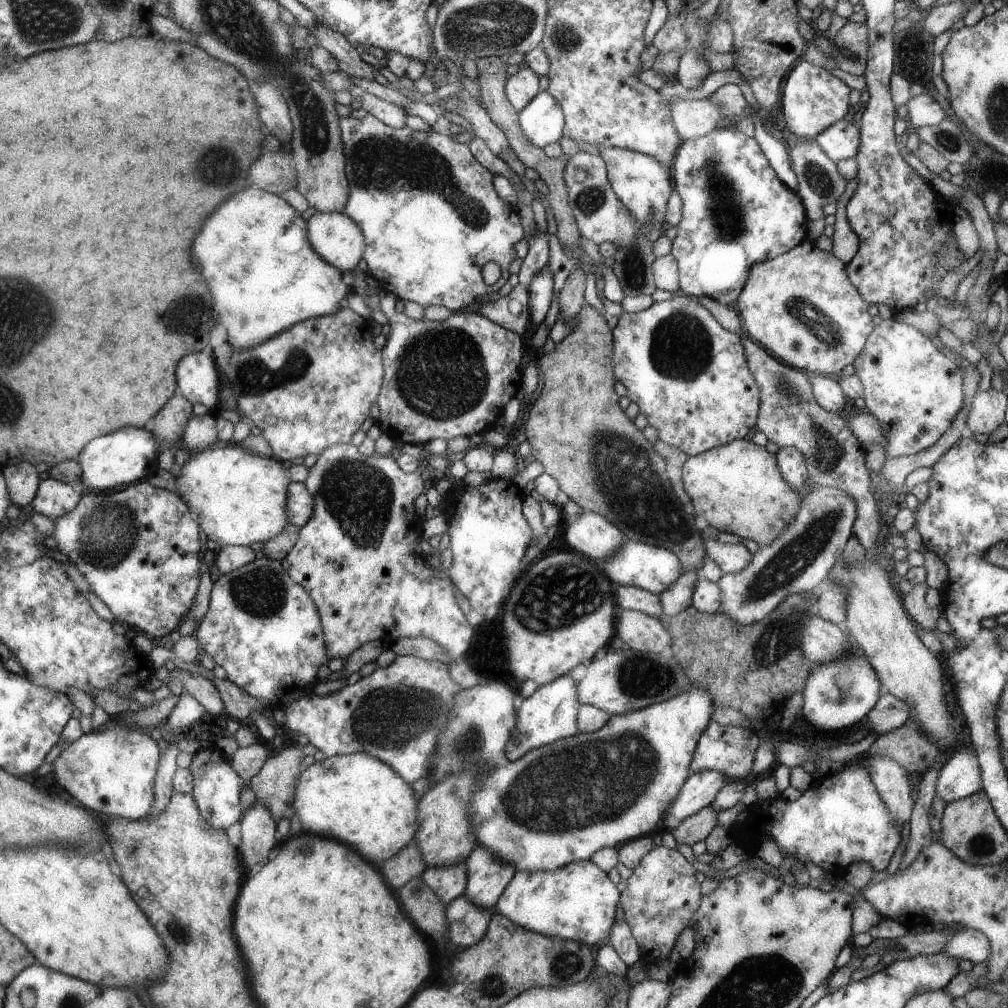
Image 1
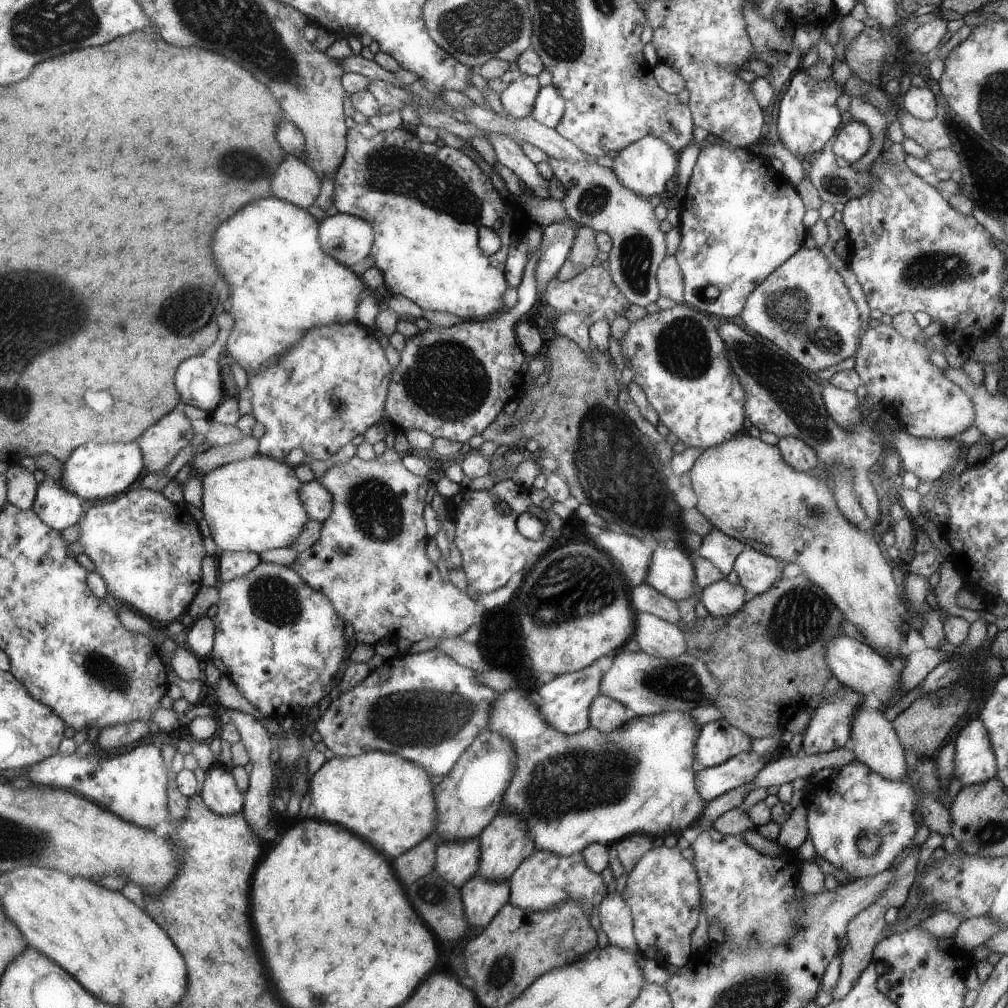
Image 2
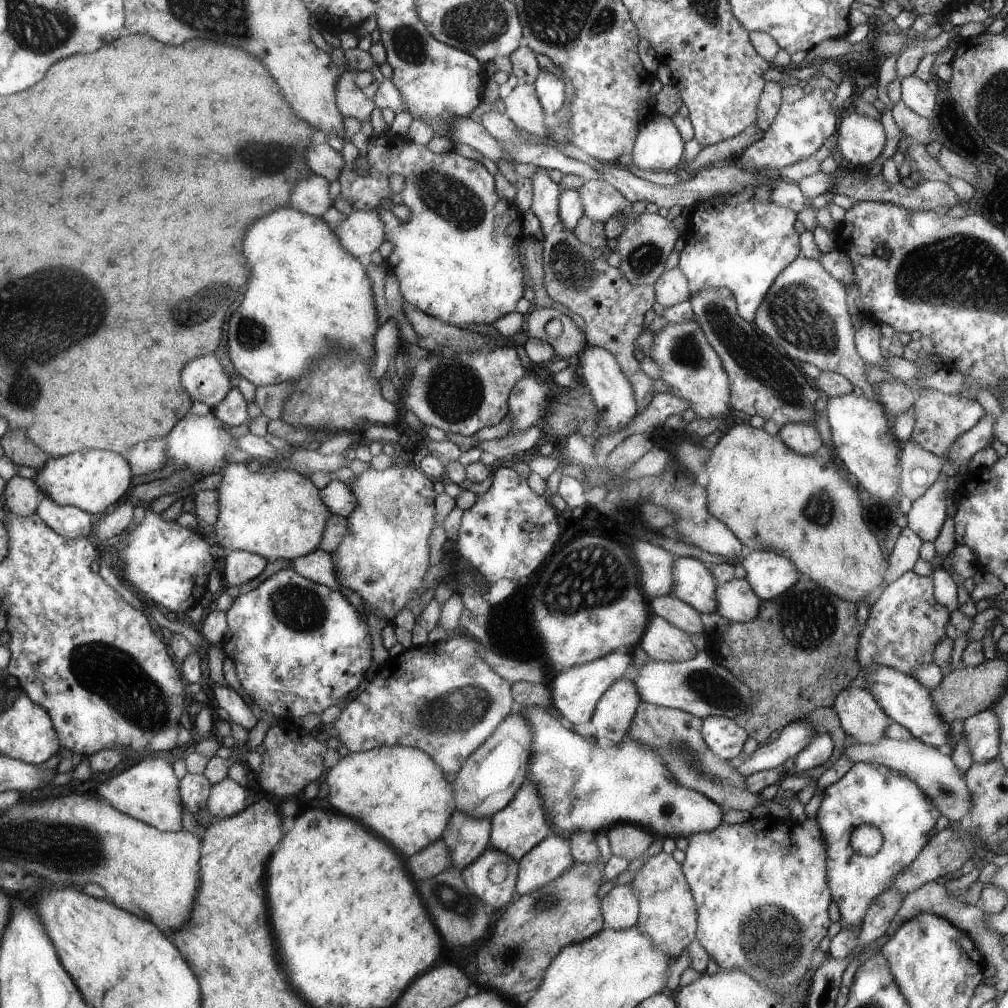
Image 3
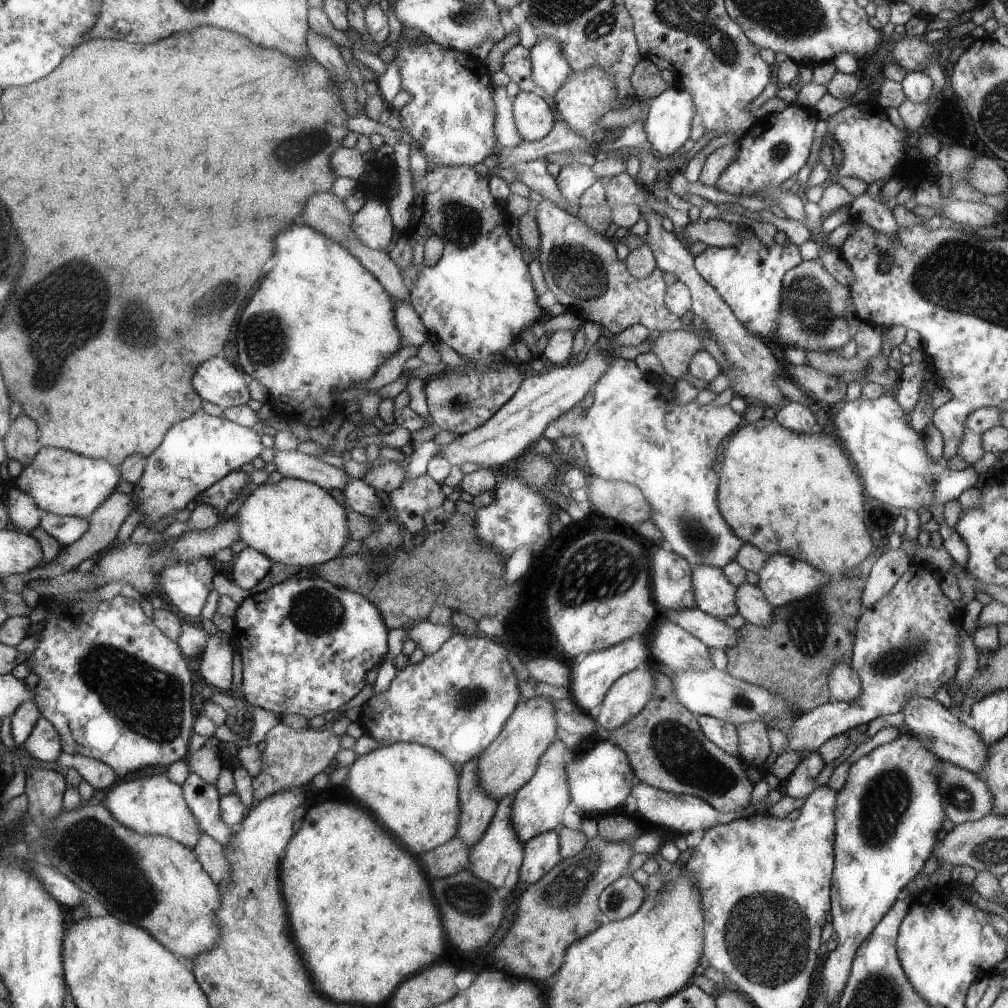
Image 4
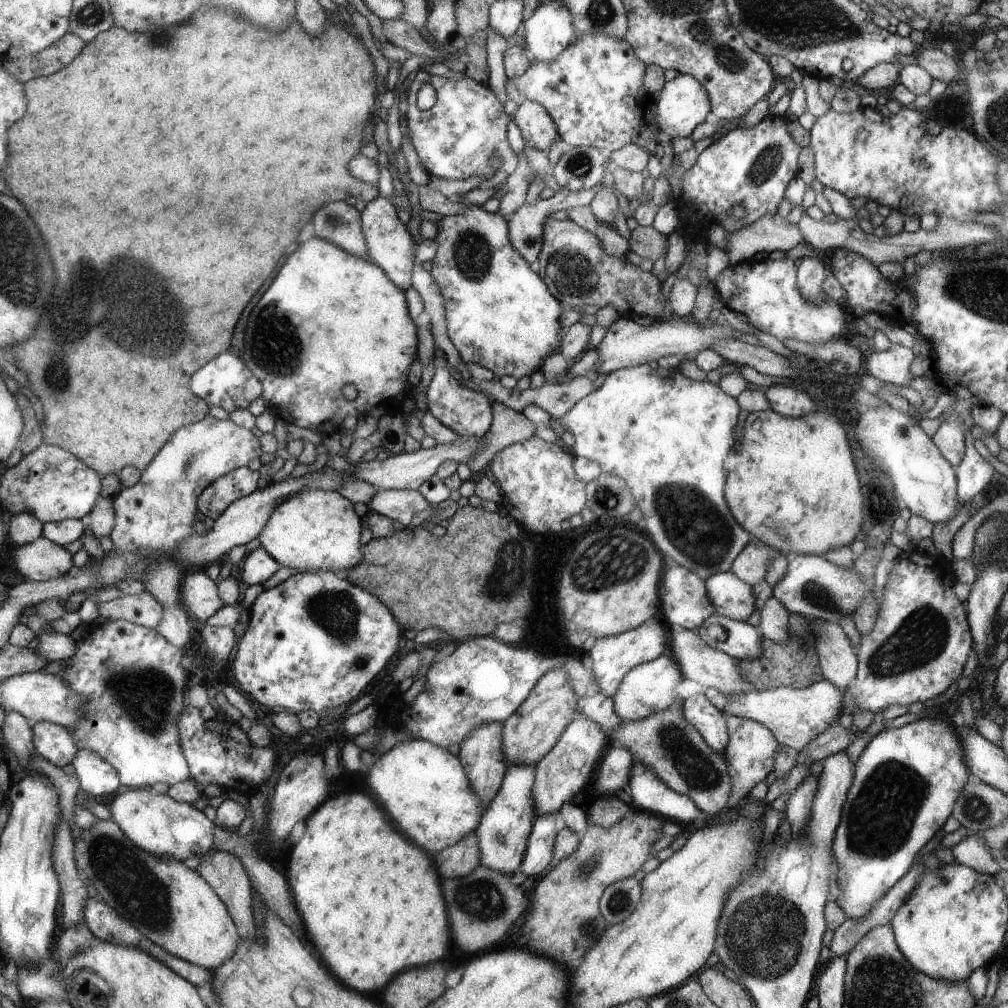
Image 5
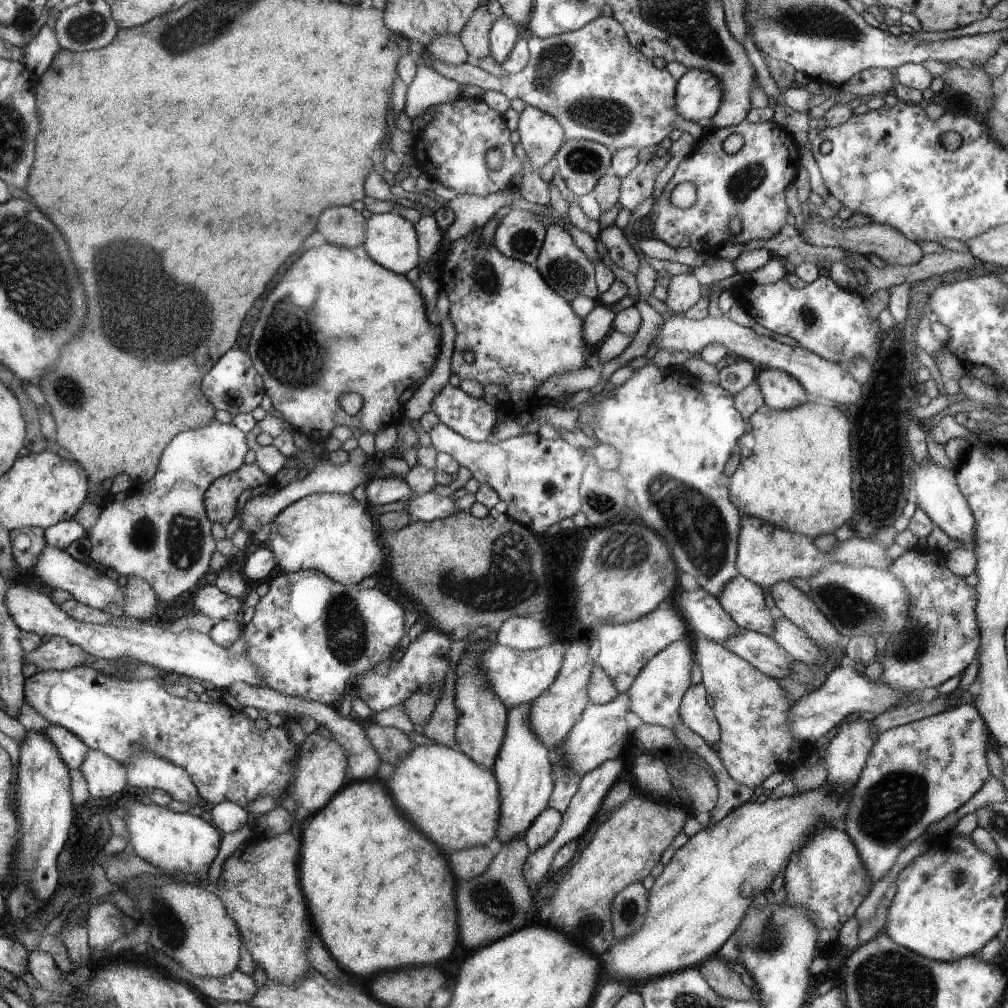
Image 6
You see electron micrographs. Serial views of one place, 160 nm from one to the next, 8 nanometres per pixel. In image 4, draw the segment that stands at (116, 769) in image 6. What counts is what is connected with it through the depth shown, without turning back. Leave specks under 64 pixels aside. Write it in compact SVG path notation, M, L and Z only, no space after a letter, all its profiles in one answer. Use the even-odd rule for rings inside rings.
M62 752L57 763L64 768L76 770L94 790L109 790L118 781L112 767L90 757Z

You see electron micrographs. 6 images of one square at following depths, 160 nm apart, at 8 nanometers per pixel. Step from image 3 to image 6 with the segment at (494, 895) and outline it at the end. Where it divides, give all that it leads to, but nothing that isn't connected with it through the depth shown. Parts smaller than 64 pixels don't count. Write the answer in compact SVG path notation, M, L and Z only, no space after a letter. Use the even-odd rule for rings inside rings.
M533 701L521 702L519 705L507 707L507 730L503 738L502 750L494 764L495 777L499 781L500 794L502 795L502 813L499 814L499 833L496 840L500 846L502 843L514 841L516 837L521 839L524 833L532 826L536 817L548 808L551 794L554 792L553 764L550 759L550 751L536 736L531 727L531 708Z

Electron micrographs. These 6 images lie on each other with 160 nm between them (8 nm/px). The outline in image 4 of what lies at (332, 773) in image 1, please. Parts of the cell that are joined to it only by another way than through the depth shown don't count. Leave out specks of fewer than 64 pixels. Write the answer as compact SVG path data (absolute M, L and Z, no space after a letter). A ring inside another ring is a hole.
M399 742L358 756L346 780L348 796L366 810L372 810L412 854L443 845L459 832L462 803L458 798L458 772L452 762L432 747Z

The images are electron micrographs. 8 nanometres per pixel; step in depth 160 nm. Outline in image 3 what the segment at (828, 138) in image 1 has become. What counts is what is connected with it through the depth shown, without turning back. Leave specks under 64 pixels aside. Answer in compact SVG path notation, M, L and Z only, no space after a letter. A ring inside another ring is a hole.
M852 109L850 115L840 122L835 142L843 165L868 166L882 154L886 134L880 119L859 114Z

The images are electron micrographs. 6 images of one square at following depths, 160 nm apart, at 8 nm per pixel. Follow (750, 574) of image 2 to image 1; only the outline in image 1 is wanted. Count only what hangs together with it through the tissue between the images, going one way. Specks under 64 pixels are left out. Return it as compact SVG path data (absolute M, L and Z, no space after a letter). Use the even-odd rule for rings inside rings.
M707 539L704 541L704 550L710 560L714 559L724 572L734 574L751 565L752 554L741 543L723 544L716 539Z

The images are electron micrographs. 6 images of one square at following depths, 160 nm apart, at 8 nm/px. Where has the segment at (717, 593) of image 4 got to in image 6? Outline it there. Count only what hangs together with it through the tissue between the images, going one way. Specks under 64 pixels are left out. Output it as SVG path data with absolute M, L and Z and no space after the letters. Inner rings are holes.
M742 575L733 578L718 597L740 629L766 636L775 633L776 618L764 603L765 590Z

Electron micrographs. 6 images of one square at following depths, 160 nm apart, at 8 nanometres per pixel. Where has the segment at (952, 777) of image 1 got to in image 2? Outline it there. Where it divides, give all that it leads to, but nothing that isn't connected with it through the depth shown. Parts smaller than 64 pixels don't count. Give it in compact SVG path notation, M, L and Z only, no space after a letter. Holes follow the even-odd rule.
M970 720L956 736L954 775L964 785L986 782L997 776L997 762L988 734L980 720Z

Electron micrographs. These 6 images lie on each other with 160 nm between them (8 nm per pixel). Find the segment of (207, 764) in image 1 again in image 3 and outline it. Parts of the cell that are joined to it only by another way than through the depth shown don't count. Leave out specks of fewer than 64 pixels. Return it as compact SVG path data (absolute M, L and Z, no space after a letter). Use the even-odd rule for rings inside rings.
M226 778L212 785L207 809L216 818L230 818L246 808L246 796L246 787Z

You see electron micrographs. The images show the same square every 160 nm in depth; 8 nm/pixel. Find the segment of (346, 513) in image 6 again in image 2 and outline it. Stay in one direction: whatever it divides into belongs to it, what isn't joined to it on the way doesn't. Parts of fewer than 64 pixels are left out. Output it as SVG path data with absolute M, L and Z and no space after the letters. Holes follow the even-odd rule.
M256 454L251 459L232 461L212 469L201 478L203 526L220 551L264 552L288 548L312 520L302 499L302 486L294 467Z

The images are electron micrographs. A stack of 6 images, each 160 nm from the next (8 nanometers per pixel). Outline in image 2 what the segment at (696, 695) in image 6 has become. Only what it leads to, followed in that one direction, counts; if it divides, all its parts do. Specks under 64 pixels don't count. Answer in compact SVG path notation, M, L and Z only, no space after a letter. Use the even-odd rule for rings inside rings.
M726 719L710 721L700 728L695 746L698 768L722 765L729 758L751 750L752 738L738 730Z

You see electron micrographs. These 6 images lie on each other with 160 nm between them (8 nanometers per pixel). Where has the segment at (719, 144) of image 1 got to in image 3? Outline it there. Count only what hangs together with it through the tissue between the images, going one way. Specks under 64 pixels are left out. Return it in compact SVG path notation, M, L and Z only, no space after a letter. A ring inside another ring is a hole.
M739 193L702 202L686 218L685 246L679 254L678 267L689 280L691 296L702 289L726 287L735 295L739 314L754 322L776 278L800 254L798 232L794 230L796 214L778 207L772 200L757 204L751 196Z

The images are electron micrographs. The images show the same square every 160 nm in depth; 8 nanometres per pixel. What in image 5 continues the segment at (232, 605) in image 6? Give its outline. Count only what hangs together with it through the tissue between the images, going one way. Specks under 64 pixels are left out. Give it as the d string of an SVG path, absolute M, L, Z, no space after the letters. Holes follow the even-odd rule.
M194 570L183 578L184 606L187 606L188 612L202 622L225 606L223 599L218 596L218 591L216 582L210 580L204 572Z

